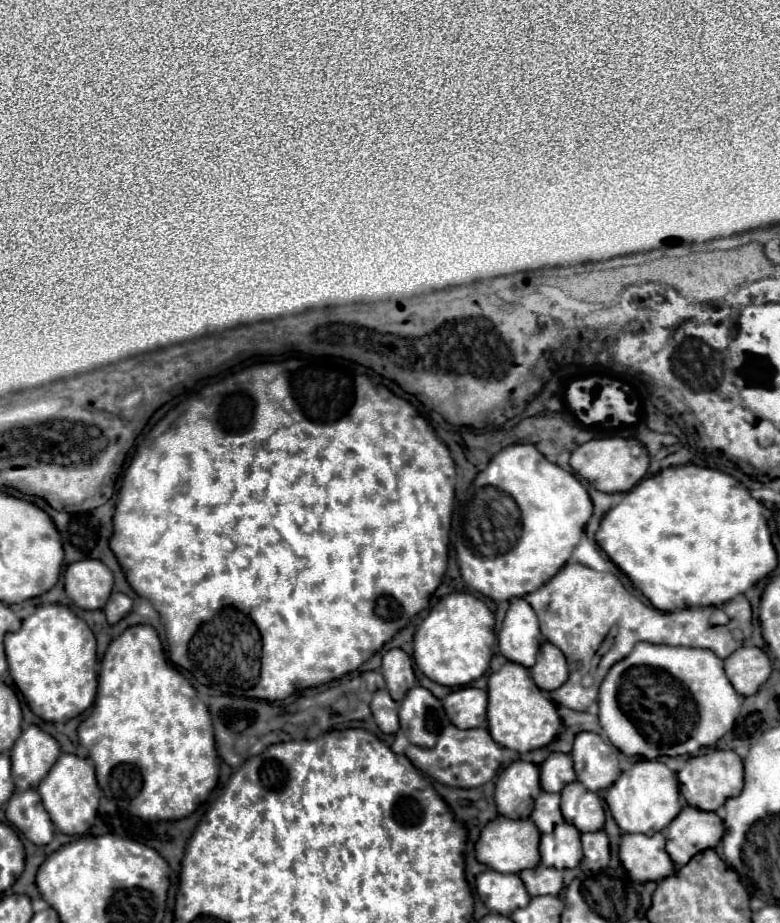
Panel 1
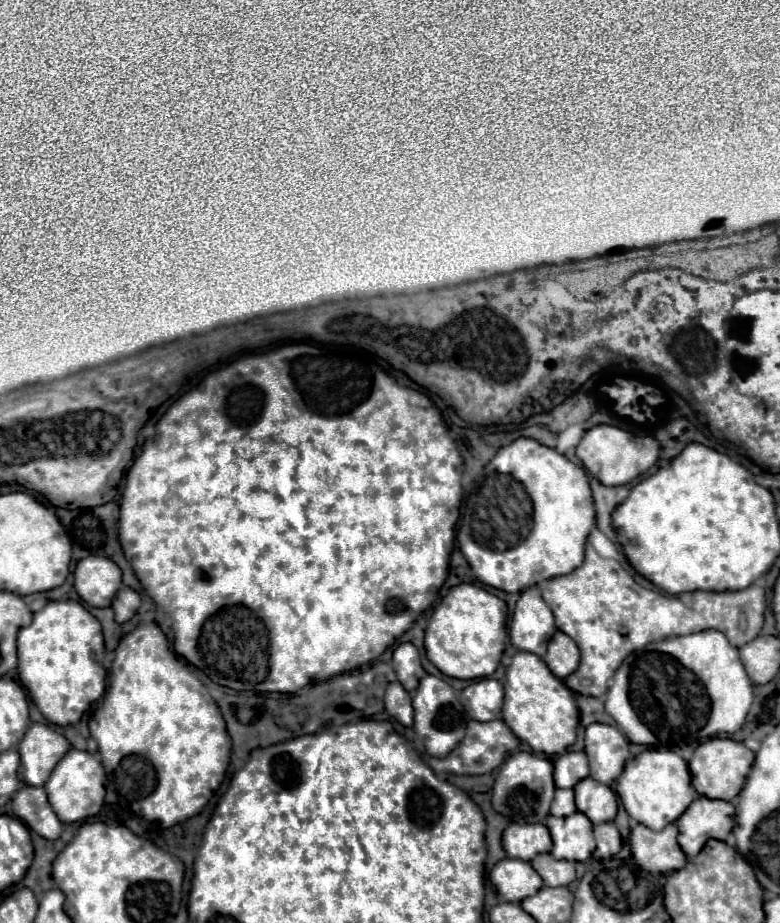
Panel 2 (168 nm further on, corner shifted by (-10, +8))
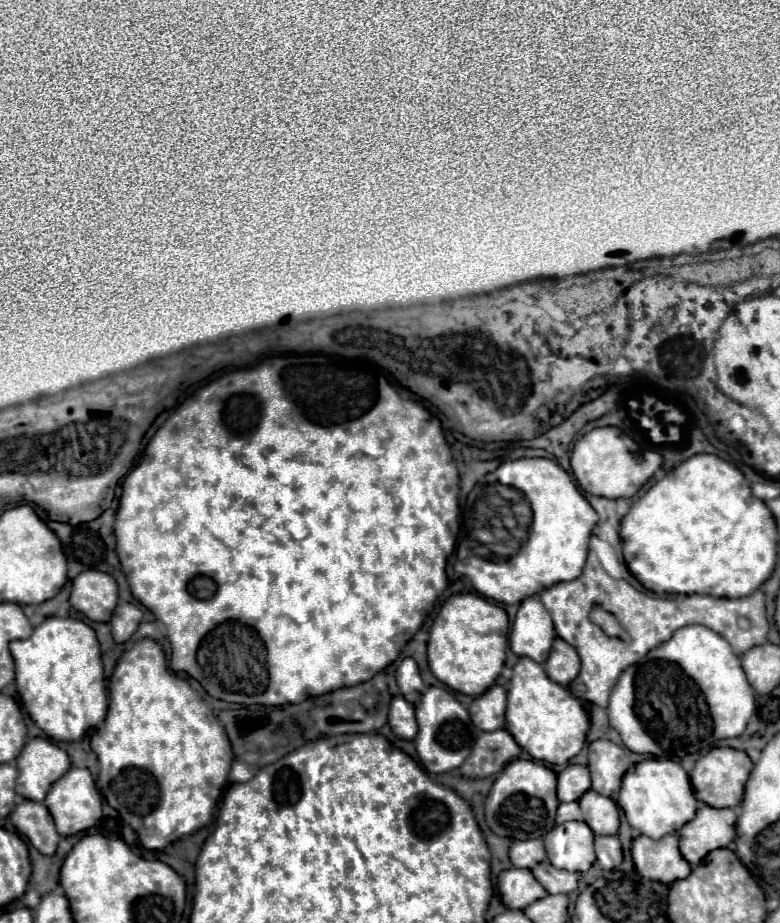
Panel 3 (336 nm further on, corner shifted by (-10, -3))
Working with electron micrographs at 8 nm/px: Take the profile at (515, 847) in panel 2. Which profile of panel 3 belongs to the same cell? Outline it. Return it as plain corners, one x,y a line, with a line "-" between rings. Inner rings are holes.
542,839
513,841
509,847
509,859
513,867
525,867
525,869
535,867
545,859

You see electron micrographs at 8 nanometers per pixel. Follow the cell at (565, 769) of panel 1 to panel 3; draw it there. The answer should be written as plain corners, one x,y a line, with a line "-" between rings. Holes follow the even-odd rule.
569,765
559,773
557,797
559,801
579,801
579,797
591,789
589,769
583,765

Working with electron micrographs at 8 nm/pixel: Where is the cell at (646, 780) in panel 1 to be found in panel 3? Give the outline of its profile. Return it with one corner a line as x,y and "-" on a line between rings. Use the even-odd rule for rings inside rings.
645,759
633,771
627,771
617,793
617,803
633,829
651,839
679,831
696,816
699,807
685,769
671,759

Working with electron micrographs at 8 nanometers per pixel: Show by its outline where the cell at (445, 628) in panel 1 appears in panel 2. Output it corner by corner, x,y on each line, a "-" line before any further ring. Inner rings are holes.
459,584
435,608
425,630
427,658
447,676
459,680
475,680
491,676
505,648
505,602
475,584

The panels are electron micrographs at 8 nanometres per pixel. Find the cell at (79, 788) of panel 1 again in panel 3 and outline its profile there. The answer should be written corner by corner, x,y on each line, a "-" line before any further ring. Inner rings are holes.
71,767
71,771
67,771
67,775
63,775
63,779
59,779
59,783
55,783
55,787
51,787
51,791
43,803
51,811
59,835
65,835
65,837
81,833
81,831
93,827
101,819
101,795
97,793
93,777
89,771
83,773
83,771
77,771
75,767

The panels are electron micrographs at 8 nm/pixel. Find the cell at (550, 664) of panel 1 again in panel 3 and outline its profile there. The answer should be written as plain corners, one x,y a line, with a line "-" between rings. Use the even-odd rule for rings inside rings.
557,637
547,663
543,663
543,669
547,671
547,675
559,685
569,685
577,677
579,667
581,667
579,655
575,647
571,647
567,641

